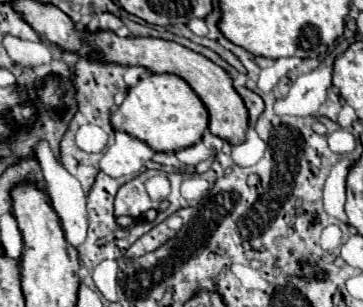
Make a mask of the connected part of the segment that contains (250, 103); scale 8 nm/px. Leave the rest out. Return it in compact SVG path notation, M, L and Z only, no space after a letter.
M238 88L238 94L242 96L242 100L244 100L246 108L248 108L248 114L250 114L250 126L254 126L256 120L258 120L258 116L264 112L264 102L262 102L262 98L260 98L258 94L250 92L248 88Z

